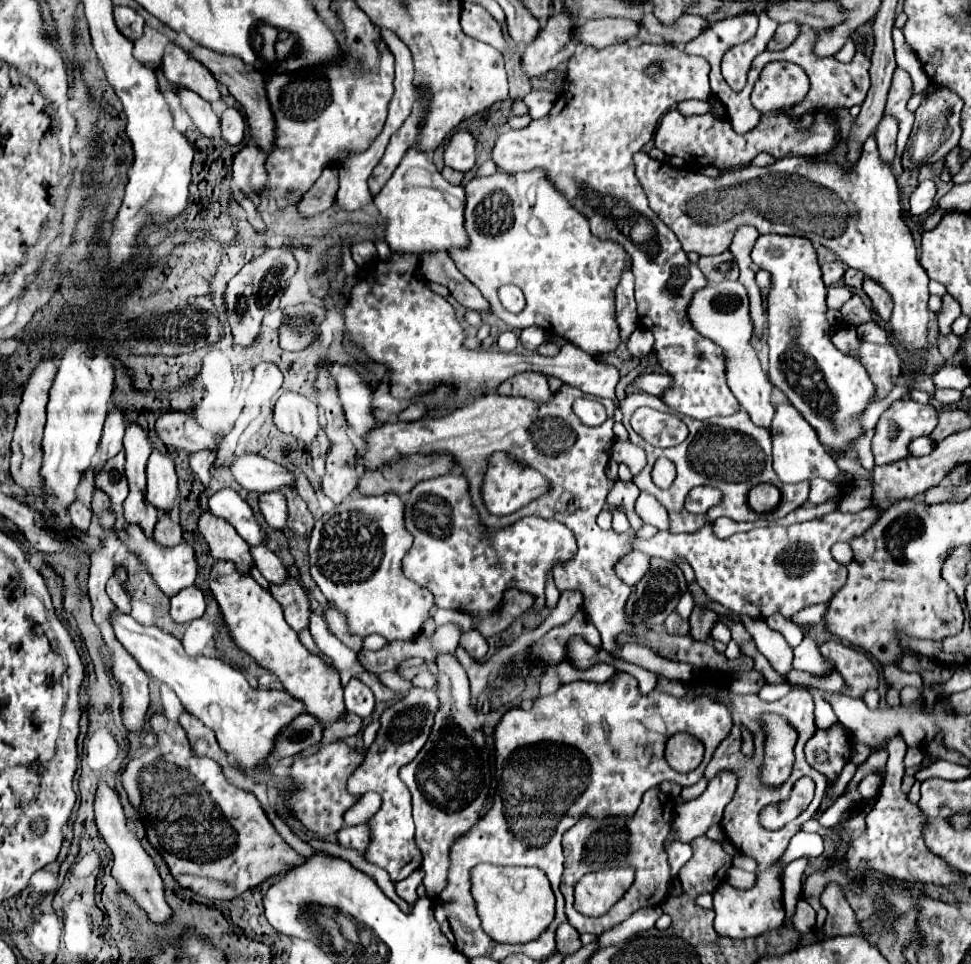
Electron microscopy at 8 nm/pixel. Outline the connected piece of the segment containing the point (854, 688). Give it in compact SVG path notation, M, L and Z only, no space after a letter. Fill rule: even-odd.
M827 641L821 645L821 655L845 679L843 695L863 699L865 691L879 687L879 671L865 653L837 641Z

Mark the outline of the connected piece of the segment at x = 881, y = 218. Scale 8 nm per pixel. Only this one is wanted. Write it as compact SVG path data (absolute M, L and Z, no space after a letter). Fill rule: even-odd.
M871 135L865 145L859 161L851 167L831 163L825 157L809 159L809 157L783 157L775 159L773 165L757 167L745 165L731 171L721 171L717 177L707 177L703 173L693 173L687 169L673 167L667 161L655 161L645 151L637 153L637 179L649 199L649 207L659 215L659 219L671 227L671 231L681 241L683 249L695 251L700 256L719 255L729 249L733 235L743 225L757 227L759 233L781 233L781 235L799 235L807 237L813 243L831 245L833 253L849 267L863 271L867 277L879 281L893 297L893 315L891 315L891 331L893 335L909 349L913 349L919 357L927 343L927 321L929 321L929 277L919 265L917 245L911 229L905 223L903 209L899 203L899 189L895 175L887 163L879 159L875 137Z

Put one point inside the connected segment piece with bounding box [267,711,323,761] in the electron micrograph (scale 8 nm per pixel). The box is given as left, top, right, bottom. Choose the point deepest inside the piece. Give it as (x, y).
(304, 731)

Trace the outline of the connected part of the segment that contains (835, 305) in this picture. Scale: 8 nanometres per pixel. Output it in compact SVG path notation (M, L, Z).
M831 285L827 291L827 307L829 309L841 309L851 299L851 289L847 285Z

